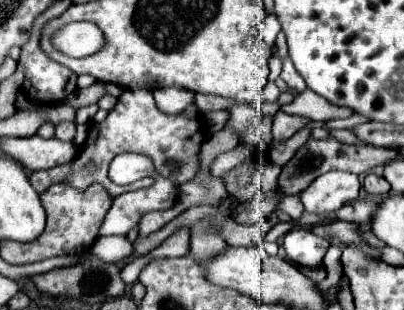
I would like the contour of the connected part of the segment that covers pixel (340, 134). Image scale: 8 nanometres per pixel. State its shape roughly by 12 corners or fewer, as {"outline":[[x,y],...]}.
{"outline":[[350,129],[330,131],[334,139],[348,145],[362,145]]}

